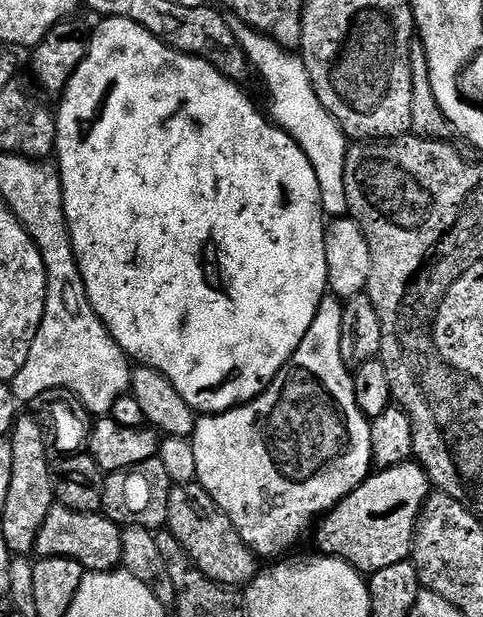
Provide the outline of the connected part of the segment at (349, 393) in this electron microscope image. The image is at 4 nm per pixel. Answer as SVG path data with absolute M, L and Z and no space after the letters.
M334 295L324 296L323 301L317 307L317 315L313 319L313 323L309 327L309 331L305 335L305 339L301 339L301 343L297 347L295 356L292 357L291 360L287 362L287 366L275 376L271 386L269 386L269 388L265 392L263 392L260 397L255 398L254 401L247 402L246 405L239 405L236 407L236 409L228 409L226 413L220 413L218 415L200 416L195 423L195 432L192 433L189 438L190 445L193 449L194 458L196 460L196 478L198 484L202 485L203 490L206 491L206 493L208 493L209 496L215 500L215 502L217 503L217 507L221 507L221 511L225 511L225 515L231 520L231 522L233 523L233 527L239 530L241 539L249 546L249 548L251 548L251 550L253 550L256 558L263 559L263 557L275 557L271 559L279 559L282 558L284 555L290 554L287 552L289 552L290 549L293 548L294 545L302 539L303 532L305 532L307 528L309 528L308 530L312 528L313 522L316 519L322 518L324 515L330 513L336 505L342 504L343 500L345 500L346 497L349 496L349 494L354 492L354 490L358 488L358 486L362 484L363 481L367 480L367 478L370 477L373 472L373 435L371 434L372 418L370 416L366 417L366 415L363 414L362 407L359 406L359 397L357 394L355 394L355 381L353 378L351 378L350 371L347 370L346 359L343 358L343 341L345 345L345 313L343 317L343 305L344 302Z

